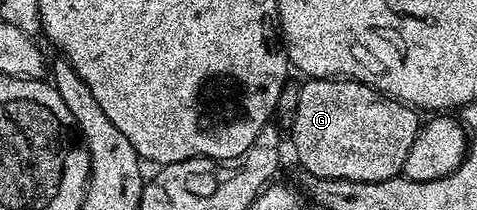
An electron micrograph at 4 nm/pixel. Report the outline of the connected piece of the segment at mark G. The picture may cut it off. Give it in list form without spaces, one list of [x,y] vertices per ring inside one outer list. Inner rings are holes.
[[[313,78],[304,81],[304,86],[299,90],[299,99],[295,102],[295,119],[291,122],[291,142],[295,145],[295,154],[299,157],[299,162],[304,167],[306,173],[318,178],[340,178],[341,180],[389,180],[400,177],[403,173],[405,156],[409,156],[409,148],[413,148],[413,140],[417,136],[421,125],[421,118],[412,107],[398,102],[395,98],[389,98],[386,94],[380,94],[372,86],[366,86],[364,82],[354,80],[336,80],[334,78]]]

